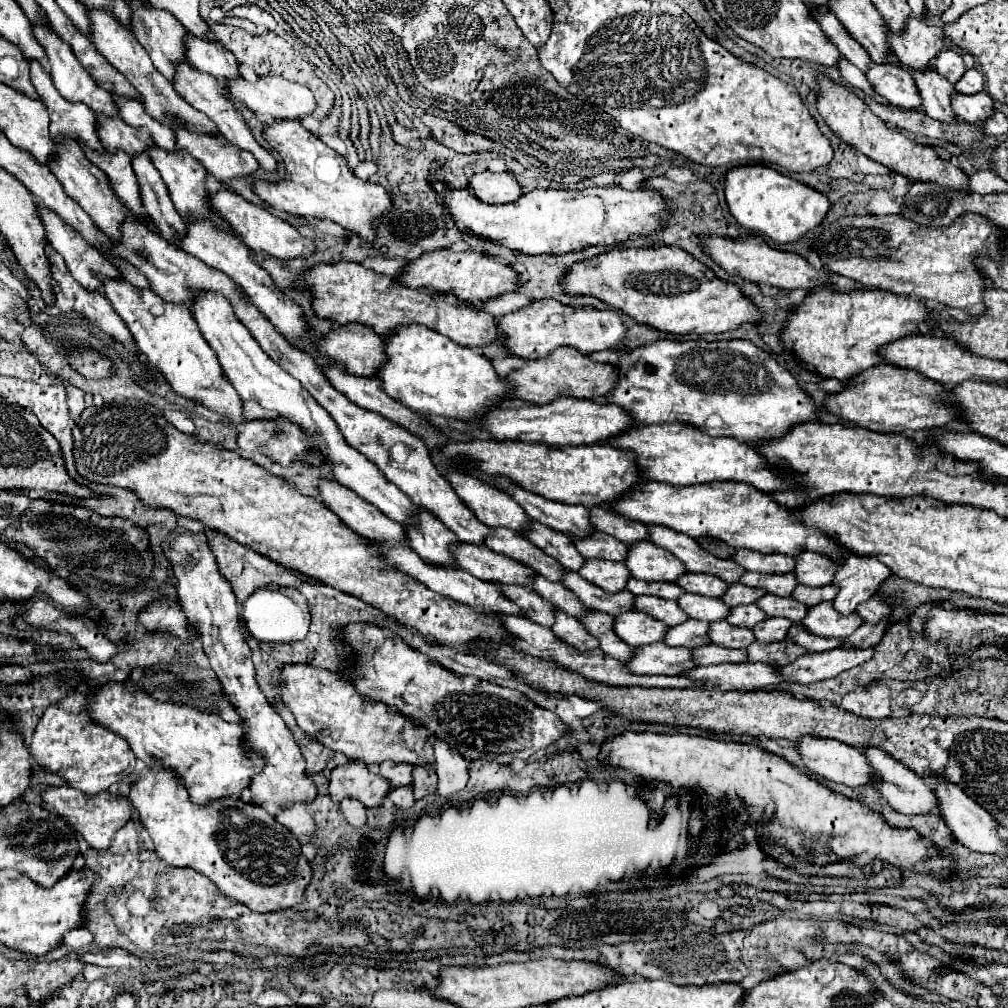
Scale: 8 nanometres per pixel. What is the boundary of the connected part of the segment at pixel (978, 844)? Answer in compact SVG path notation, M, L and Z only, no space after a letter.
M931 775L931 789L935 793L937 809L939 809L941 819L945 821L945 825L951 829L953 837L959 843L963 843L965 847L969 847L973 851L979 851L979 853L997 853L1001 857L1007 855L1007 845L995 831L997 821L981 805L977 805L973 799L969 799L959 785L947 781L941 775Z

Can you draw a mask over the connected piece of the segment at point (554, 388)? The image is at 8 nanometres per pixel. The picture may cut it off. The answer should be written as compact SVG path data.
M559 347L545 359L529 361L525 367L513 371L509 375L509 381L513 385L511 397L545 405L553 403L559 397L579 397L579 399L607 397L609 391L615 389L619 383L619 371L615 365L593 361L589 355L583 355L575 347Z

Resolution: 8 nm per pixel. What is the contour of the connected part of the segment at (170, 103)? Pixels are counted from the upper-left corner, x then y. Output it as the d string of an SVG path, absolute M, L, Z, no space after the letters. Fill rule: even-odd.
M89 11L91 15L91 23L93 23L93 33L91 33L91 41L95 43L97 51L119 71L127 77L129 83L133 83L133 87L141 93L143 97L143 105L145 111L159 121L165 127L171 127L173 123L177 123L179 127L185 127L189 131L195 133L205 133L211 137L221 137L221 133L217 131L215 123L211 123L211 119L207 115L203 115L201 111L193 109L183 97L179 97L179 93L173 89L173 85L153 67L147 51L137 43L137 39L133 37L131 31L125 31L125 27L117 27L117 23L113 23L113 19L109 19L109 15L101 15L101 11Z

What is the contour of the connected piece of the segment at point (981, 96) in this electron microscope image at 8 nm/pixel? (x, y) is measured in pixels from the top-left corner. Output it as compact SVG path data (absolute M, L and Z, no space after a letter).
M985 91L975 93L975 95L953 93L951 95L951 107L953 107L953 113L957 117L977 125L977 123L985 121L989 117L989 113L993 111L993 99Z

